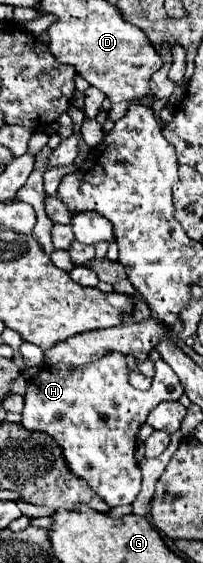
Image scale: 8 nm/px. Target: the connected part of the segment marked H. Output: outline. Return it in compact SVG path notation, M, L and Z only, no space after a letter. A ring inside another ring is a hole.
M108 353L102 361L82 367L54 365L42 369L28 381L22 427L40 431L62 447L68 469L84 479L110 507L128 505L140 493L140 469L134 459L136 439L148 413L162 401L178 401L184 395L182 383L170 365L156 361L156 375L148 391L138 391L128 383L128 365L122 353Z

